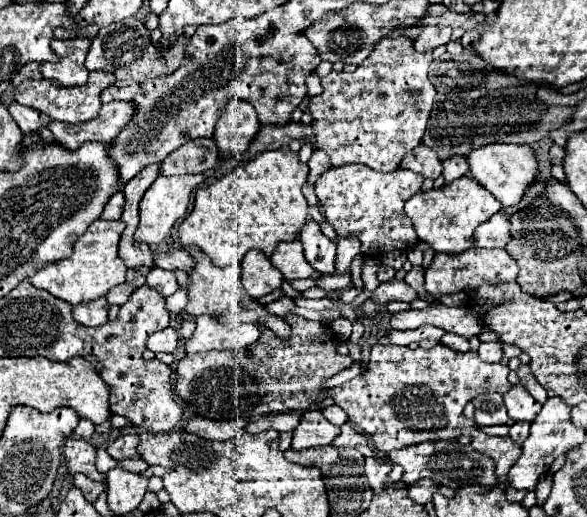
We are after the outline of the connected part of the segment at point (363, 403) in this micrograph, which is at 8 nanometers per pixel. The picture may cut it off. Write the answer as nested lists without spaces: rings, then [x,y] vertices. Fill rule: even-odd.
[[[372,345],[368,369],[342,387],[332,387],[328,393],[334,403],[346,411],[350,425],[356,431],[366,433],[380,453],[414,443],[470,435],[471,446],[494,461],[498,485],[508,487],[506,475],[520,457],[522,447],[510,437],[490,437],[462,413],[464,405],[478,395],[490,391],[504,395],[510,389],[508,371],[506,365],[484,363],[472,351],[460,353],[444,345],[436,345],[430,351],[410,351],[408,347],[398,345]]]

